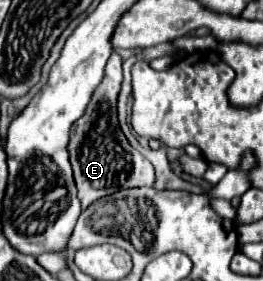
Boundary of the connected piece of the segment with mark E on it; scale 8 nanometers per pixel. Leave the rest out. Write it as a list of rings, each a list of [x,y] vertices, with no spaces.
[[[111,54],[106,62],[104,78],[100,86],[94,90],[84,116],[72,124],[68,152],[82,208],[88,208],[94,200],[114,194],[116,190],[152,186],[156,180],[152,164],[130,146],[120,128],[116,108],[120,84],[122,84],[122,58],[118,54]]]

